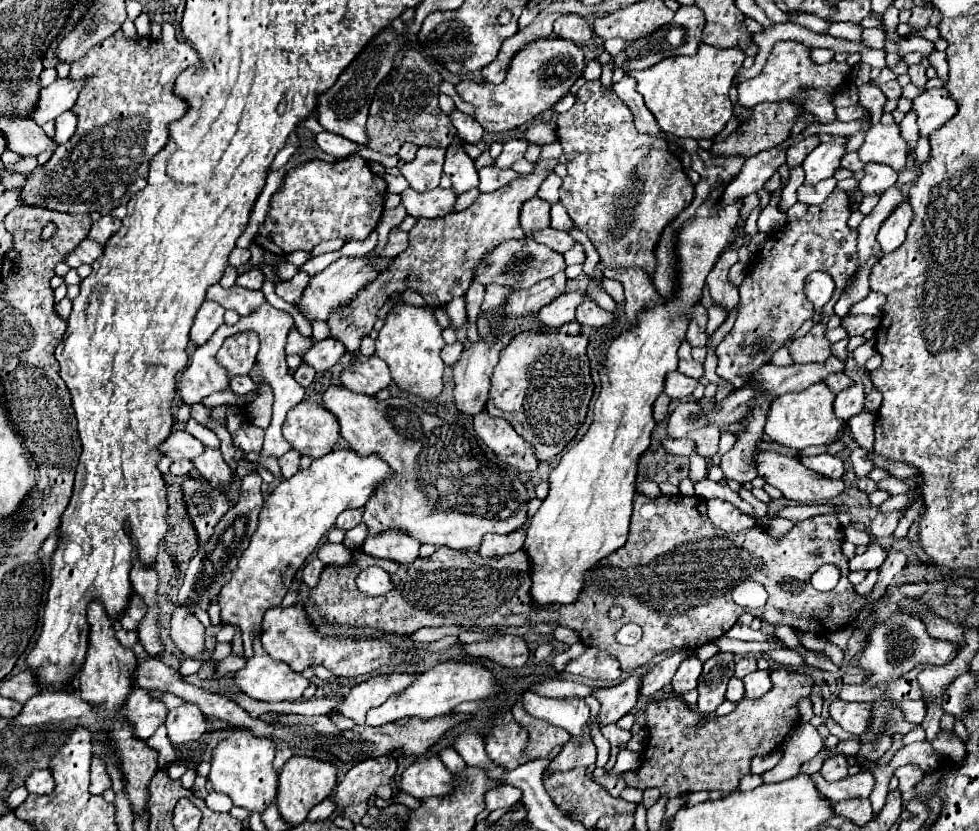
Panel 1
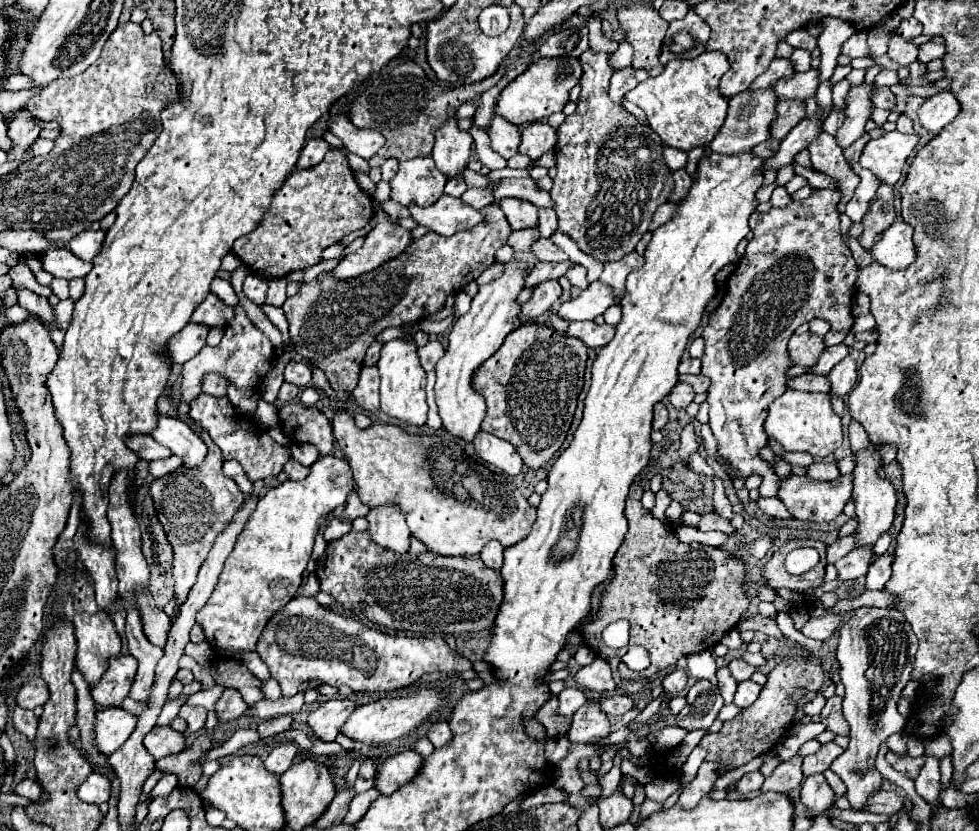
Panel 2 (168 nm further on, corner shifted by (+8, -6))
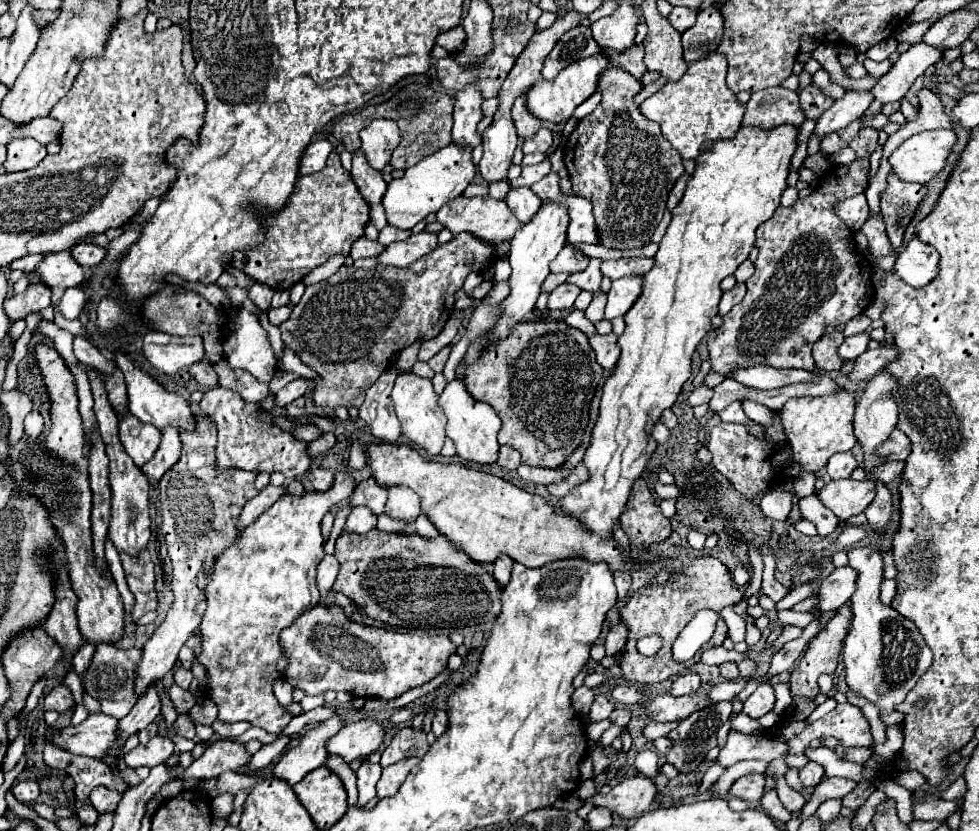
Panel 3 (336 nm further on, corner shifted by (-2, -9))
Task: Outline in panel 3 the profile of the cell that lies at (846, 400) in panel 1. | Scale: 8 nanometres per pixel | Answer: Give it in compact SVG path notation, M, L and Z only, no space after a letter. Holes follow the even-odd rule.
M881 345L879 349L865 351L861 357L855 359L853 371L849 373L851 383L865 383L865 381L869 381L873 375L877 375L895 357L897 357L897 349L895 347L883 347Z

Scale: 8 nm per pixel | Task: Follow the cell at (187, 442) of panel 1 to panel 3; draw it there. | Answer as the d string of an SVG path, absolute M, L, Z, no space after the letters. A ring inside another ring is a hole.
M127 413L119 425L119 439L135 465L143 467L155 455L161 443L161 431L137 421L137 417Z

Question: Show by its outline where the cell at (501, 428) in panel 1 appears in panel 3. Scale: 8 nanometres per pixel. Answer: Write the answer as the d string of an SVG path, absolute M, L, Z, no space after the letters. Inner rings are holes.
M501 445L499 447L499 459L497 463L509 471L515 471L521 465L521 453L509 445Z

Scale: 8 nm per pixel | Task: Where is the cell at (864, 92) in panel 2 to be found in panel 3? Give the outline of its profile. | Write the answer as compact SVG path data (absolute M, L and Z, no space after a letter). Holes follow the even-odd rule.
M917 43L909 51L901 53L899 61L891 67L887 75L883 75L875 87L869 91L873 95L873 103L863 113L861 119L873 119L881 113L881 107L887 103L893 103L897 99L903 99L913 81L925 73L929 65L939 63L943 57L943 51L937 47L931 47L927 43Z

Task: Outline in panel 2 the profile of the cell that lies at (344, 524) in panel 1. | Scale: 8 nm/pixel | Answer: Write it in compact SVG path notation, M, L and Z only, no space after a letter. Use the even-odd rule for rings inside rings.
M353 490L353 492L349 494L347 502L345 502L343 506L335 508L335 512L333 512L335 518L349 518L349 520L355 520L355 518L359 518L359 516L367 516L367 514L369 514L369 506L359 500L357 490Z

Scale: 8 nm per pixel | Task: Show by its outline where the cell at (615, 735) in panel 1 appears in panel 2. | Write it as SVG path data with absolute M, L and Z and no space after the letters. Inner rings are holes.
M587 700L585 706L581 706L575 712L567 738L571 742L589 742L591 738L603 740L605 736L609 736L609 732L611 732L611 724L603 714L603 710L599 708L599 702Z

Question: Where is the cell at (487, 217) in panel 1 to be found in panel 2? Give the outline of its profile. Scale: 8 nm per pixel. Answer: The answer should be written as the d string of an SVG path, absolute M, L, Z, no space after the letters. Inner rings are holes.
M497 204L485 208L485 218L485 222L449 238L429 232L399 258L359 278L341 280L329 272L323 280L303 282L299 292L283 304L295 350L325 372L333 390L353 392L365 352L379 332L415 324L435 314L455 288L465 286L495 262L495 252L507 242L511 226Z

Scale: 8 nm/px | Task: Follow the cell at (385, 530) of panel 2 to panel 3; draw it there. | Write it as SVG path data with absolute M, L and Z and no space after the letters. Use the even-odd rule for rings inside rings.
M405 487L389 489L389 499L387 499L387 505L385 505L385 513L391 519L413 523L421 515L419 497L411 489L405 489Z

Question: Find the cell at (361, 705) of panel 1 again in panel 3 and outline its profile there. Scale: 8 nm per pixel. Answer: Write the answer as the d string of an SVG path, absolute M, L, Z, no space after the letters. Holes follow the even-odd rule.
M335 713L331 719L317 723L303 737L299 747L289 749L273 769L273 777L285 779L289 785L299 783L309 771L321 767L327 759L327 741L345 725L341 713Z

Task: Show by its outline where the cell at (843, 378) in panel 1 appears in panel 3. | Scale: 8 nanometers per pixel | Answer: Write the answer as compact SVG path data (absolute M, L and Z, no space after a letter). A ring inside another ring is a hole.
M755 365L747 369L737 369L731 377L755 389L779 389L793 383L809 383L813 381L815 373L803 369L773 369L767 365Z

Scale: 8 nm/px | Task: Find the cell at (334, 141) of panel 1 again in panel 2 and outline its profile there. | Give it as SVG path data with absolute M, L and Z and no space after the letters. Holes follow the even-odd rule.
M323 138L309 140L301 152L301 158L297 160L297 168L311 168L311 166L319 164L327 150L329 150L329 144Z

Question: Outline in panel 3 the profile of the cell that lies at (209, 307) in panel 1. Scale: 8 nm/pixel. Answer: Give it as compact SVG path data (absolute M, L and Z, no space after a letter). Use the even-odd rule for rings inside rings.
M147 331L143 337L145 359L165 375L191 367L205 355L201 337L177 337L161 331Z

